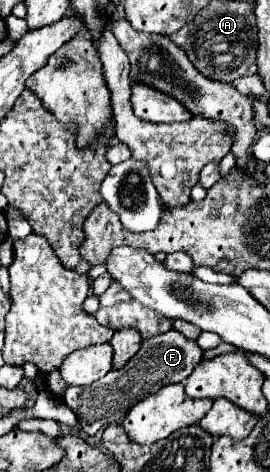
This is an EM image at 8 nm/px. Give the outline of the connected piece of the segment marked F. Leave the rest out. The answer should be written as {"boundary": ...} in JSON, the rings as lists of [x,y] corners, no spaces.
{"boundary":[[[167,331],[167,333],[151,337],[149,341],[143,341],[141,349],[133,355],[133,359],[123,369],[109,371],[105,377],[85,387],[69,385],[63,389],[61,399],[77,415],[83,433],[91,437],[101,427],[107,427],[111,421],[119,421],[117,413],[113,411],[129,411],[135,403],[139,403],[143,397],[151,393],[157,393],[163,385],[185,381],[193,373],[197,363],[201,361],[201,355],[203,351],[199,349],[195,341],[187,341],[177,331]]]}

